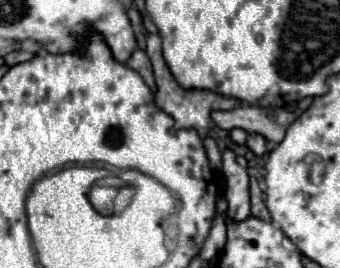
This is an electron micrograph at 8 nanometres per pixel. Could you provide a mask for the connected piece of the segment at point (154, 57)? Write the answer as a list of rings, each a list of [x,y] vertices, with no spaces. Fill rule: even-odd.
[[[150,34],[148,36],[148,48],[146,48],[146,54],[154,66],[154,76],[156,76],[156,84],[158,84],[158,92],[154,96],[156,100],[156,106],[160,110],[164,110],[166,114],[170,114],[176,122],[176,126],[180,128],[194,128],[202,138],[206,138],[208,134],[208,126],[210,126],[210,112],[212,110],[232,110],[236,106],[240,106],[242,102],[236,100],[236,98],[228,98],[228,96],[222,96],[222,94],[216,94],[216,92],[210,92],[210,90],[184,90],[172,76],[164,56],[162,56],[162,40],[158,34]]]

